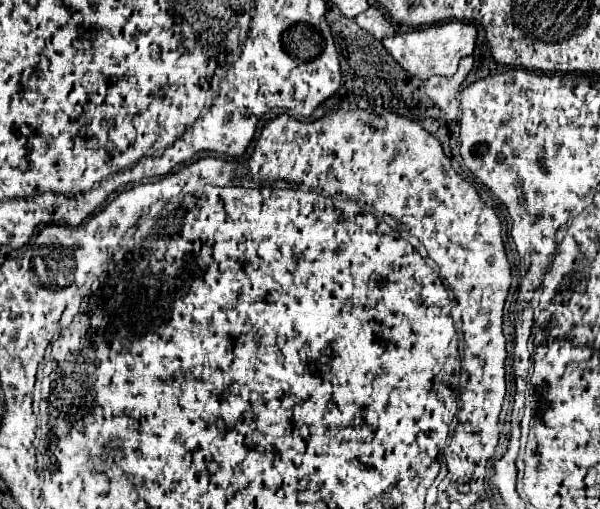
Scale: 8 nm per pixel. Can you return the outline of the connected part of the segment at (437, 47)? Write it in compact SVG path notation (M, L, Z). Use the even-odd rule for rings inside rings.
M450 20L404 34L394 34L392 38L384 38L382 44L406 72L410 72L420 80L428 80L430 76L452 76L458 68L458 60L474 52L476 26Z

